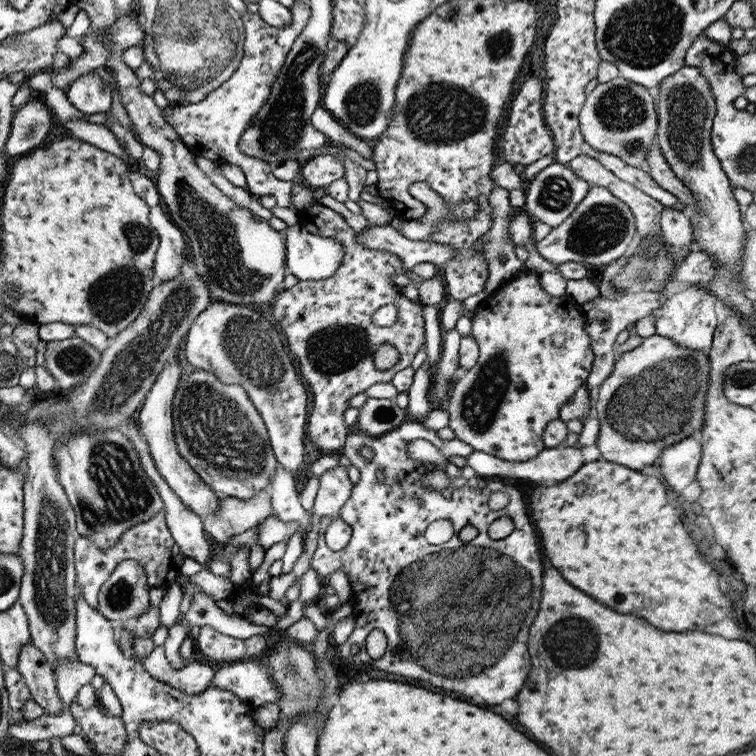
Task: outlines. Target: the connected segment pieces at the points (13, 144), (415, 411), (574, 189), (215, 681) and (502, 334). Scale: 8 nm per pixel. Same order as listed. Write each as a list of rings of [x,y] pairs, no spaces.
[[[27,100],[16,109],[9,136],[4,144],[4,153],[9,156],[25,155],[41,146],[51,128],[51,114],[45,103]]]
[[[427,358],[421,365],[414,370],[411,385],[406,391],[408,403],[406,406],[406,420],[417,421],[424,418],[431,410],[431,400],[429,400],[429,388],[431,388],[430,376],[432,370],[429,370]]]
[[[553,162],[547,165],[543,170],[539,170],[529,182],[525,183],[524,193],[524,210],[526,214],[533,220],[539,220],[543,224],[547,224],[553,228],[561,224],[569,213],[582,201],[588,192],[587,182],[573,174],[573,171],[567,166],[559,162]]]
[[[252,660],[225,664],[215,670],[211,684],[219,690],[235,694],[241,702],[247,702],[254,710],[263,704],[277,703],[279,691],[270,674]]]
[[[522,270],[499,287],[487,303],[478,306],[470,321],[470,336],[477,343],[479,354],[475,365],[460,372],[449,390],[445,402],[448,427],[455,439],[465,442],[473,451],[491,454],[507,462],[525,462],[543,450],[543,428],[558,418],[559,408],[582,382],[586,382],[591,370],[593,350],[587,330],[583,330],[582,306],[569,294],[549,296],[541,290],[537,273]]]

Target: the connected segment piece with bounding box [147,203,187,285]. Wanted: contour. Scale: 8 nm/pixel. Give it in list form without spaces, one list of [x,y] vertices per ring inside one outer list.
[[[161,203],[149,207],[147,220],[151,222],[159,240],[153,259],[153,279],[156,285],[179,274],[187,246],[181,230],[170,222]]]

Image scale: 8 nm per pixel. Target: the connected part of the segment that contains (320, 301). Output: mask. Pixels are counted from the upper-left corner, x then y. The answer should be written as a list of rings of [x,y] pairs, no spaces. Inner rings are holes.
[[[315,202],[309,208],[297,212],[298,225],[309,234],[323,238],[333,238],[341,244],[343,257],[337,265],[335,273],[319,280],[297,281],[292,288],[283,289],[277,293],[272,305],[271,314],[281,327],[289,352],[299,364],[299,374],[309,384],[313,399],[311,413],[307,416],[308,440],[317,446],[322,453],[338,452],[343,446],[347,429],[343,425],[343,412],[348,408],[347,401],[351,396],[363,392],[368,386],[378,382],[389,383],[395,372],[410,366],[411,360],[420,344],[424,342],[424,318],[421,316],[420,304],[409,301],[401,296],[398,288],[389,277],[393,273],[401,273],[403,262],[395,254],[382,250],[365,249],[355,239],[355,233],[345,223],[345,219],[337,212]],[[384,304],[395,304],[399,308],[398,320],[392,326],[374,326],[371,322],[371,313]],[[390,344],[397,349],[397,362],[389,370],[375,370],[373,366],[373,351],[377,345]]]

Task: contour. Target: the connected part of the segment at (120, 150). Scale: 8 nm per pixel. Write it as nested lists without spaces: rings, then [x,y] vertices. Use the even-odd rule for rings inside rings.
[[[91,118],[63,123],[73,138],[79,138],[101,150],[107,151],[116,157],[123,158],[125,146],[100,122]]]

